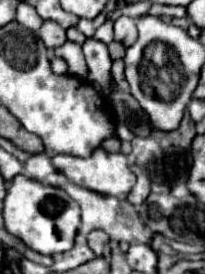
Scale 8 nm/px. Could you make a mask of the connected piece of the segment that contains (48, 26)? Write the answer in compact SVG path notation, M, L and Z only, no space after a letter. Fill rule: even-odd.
M46 20L42 24L42 28L38 30L38 38L46 44L46 48L52 50L52 48L58 48L66 42L66 30L60 24L56 24L52 20Z

